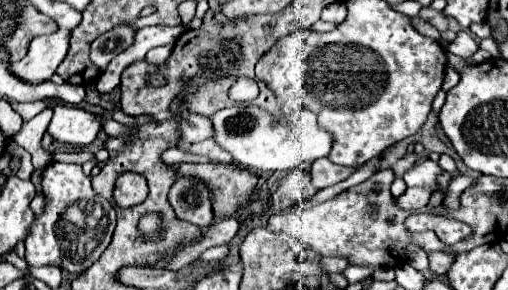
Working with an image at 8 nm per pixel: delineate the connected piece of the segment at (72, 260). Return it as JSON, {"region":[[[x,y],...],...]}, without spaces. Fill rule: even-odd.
{"region":[[[51,162],[45,166],[41,190],[45,194],[45,206],[41,214],[35,214],[25,238],[25,260],[31,266],[59,266],[69,274],[81,274],[109,246],[115,230],[115,208],[109,200],[95,194],[91,176],[79,164]]]}

